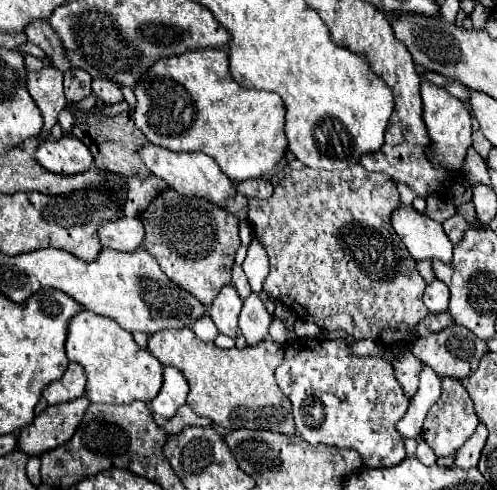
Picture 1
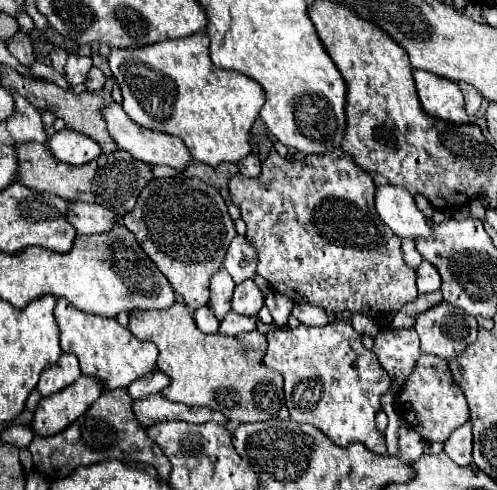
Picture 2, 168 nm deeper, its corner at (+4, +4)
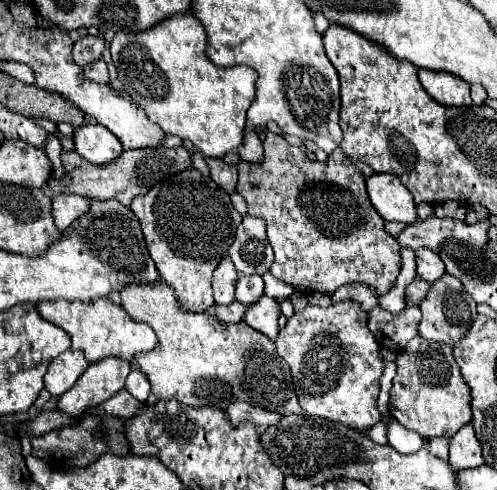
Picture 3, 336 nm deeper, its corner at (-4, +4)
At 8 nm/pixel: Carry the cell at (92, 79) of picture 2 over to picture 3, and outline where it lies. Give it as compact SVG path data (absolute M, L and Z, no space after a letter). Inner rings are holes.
M102 58L100 60L94 60L92 64L88 64L84 68L84 76L88 80L98 82L98 84L108 84L108 66L106 66L106 62Z

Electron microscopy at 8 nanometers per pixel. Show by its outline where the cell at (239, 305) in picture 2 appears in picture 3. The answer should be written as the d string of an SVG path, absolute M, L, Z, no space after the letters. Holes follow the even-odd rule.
M240 276L236 282L236 300L242 304L254 304L264 294L264 280L262 276Z

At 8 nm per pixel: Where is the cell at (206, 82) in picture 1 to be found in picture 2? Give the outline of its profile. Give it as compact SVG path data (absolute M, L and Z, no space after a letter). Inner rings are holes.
M204 32L178 38L164 40L144 48L128 48L128 50L112 50L108 58L110 70L114 78L120 82L120 90L124 96L124 112L140 126L178 136L190 148L194 160L200 160L208 166L218 166L222 162L240 162L248 154L252 154L250 130L260 116L260 110L266 102L266 94L252 78L238 72L224 72L216 68L208 56L208 36Z

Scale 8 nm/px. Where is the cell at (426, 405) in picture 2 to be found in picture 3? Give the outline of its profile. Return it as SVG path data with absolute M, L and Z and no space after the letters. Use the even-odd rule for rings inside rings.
M424 340L418 352L398 352L396 366L398 370L392 380L388 408L404 428L428 440L434 436L452 436L462 426L470 424L470 392L452 356L452 346Z

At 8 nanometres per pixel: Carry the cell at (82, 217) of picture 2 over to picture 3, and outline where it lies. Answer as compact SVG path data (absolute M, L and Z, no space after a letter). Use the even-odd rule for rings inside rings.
M52 194L52 218L60 230L66 230L72 220L88 212L88 198L76 194Z

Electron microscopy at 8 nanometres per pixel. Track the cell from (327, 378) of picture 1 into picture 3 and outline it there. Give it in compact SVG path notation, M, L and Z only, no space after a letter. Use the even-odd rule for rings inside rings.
M344 300L328 308L308 304L304 310L294 312L294 316L278 334L276 350L292 370L292 380L300 406L308 416L342 422L362 432L370 428L370 424L380 422L380 412L376 408L376 400L380 394L380 376L382 376L382 358L378 354L380 346L374 334L368 330L366 312L360 308L358 302Z

